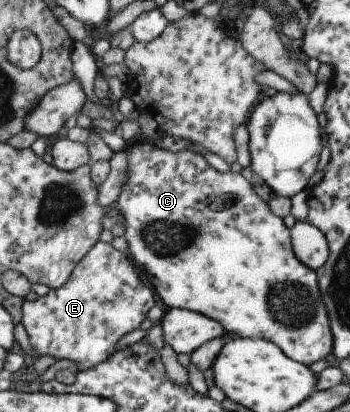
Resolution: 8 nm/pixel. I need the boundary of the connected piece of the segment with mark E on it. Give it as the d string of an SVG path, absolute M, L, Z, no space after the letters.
M97 241L78 261L60 288L50 289L45 296L34 301L22 300L20 324L28 336L32 357L52 356L56 360L64 358L76 362L78 371L86 370L109 358L116 348L116 342L142 324L148 310L154 306L154 299L152 287L143 277L140 278L140 272L130 257L112 248L110 243Z

